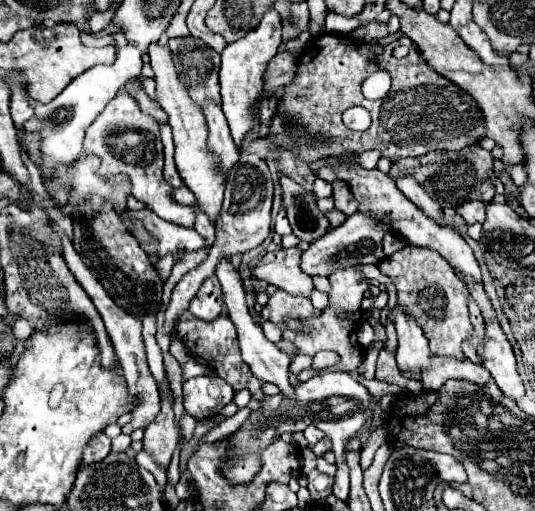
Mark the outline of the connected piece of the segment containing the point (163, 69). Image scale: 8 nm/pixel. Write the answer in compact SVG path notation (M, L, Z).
M151 43L149 57L151 57L151 67L155 71L157 101L159 101L161 109L169 115L169 125L173 127L177 171L179 171L183 183L195 193L201 211L207 213L207 217L211 219L213 225L217 225L219 209L223 205L223 191L225 191L227 175L223 175L223 171L219 171L219 163L215 163L215 159L211 159L209 151L207 151L209 131L207 131L205 115L197 103L191 103L191 97L187 95L187 87L183 87L183 83L179 83L179 73L175 71L175 63L173 63L173 51L167 45Z

